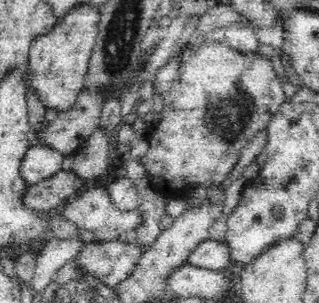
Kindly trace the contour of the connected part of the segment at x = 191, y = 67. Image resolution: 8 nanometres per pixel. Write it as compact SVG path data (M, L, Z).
M204 40L200 45L193 43L184 49L181 55L181 64L177 73L177 78L172 82L171 88L165 93L163 101L163 110L161 112L162 118L157 125L149 128L147 132L148 149L145 154L145 159L142 164L146 171L150 174L150 181L155 188L155 191L161 195L168 195L170 197L170 190L184 189L184 187L192 187L192 185L203 185L210 187L212 185L221 185L221 183L228 177L233 167L240 160L242 151L250 139L252 139L260 130L267 127L273 114L280 111L281 105L285 102L284 90L282 89L282 79L276 74L270 58L260 55L258 52L246 53L236 50L228 43L210 40Z

